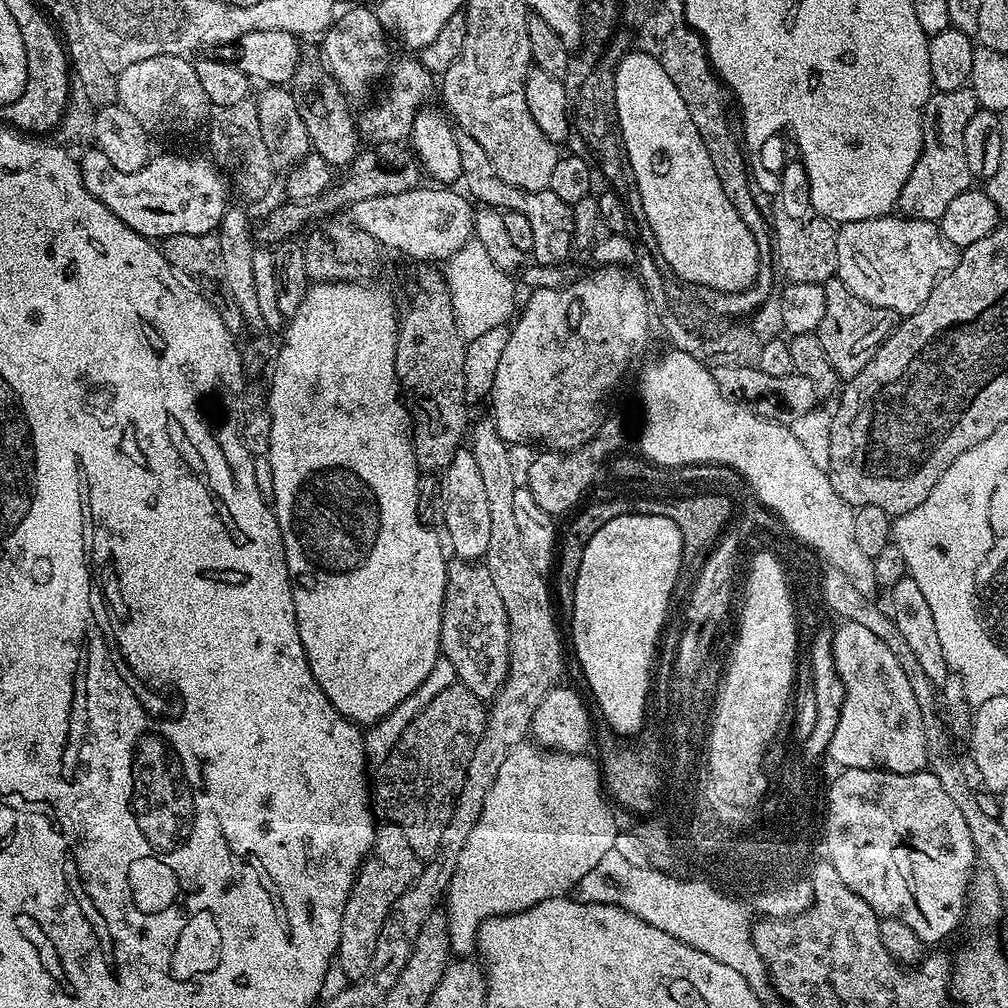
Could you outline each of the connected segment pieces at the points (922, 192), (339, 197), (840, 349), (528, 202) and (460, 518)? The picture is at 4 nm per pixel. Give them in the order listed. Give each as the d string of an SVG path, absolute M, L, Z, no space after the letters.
M968 86L949 92L933 91L931 98L924 103L924 145L914 170L910 170L910 178L906 178L906 186L902 186L902 194L898 194L896 199L899 215L910 220L938 222L949 209L950 202L973 187L974 177L970 174L970 166L966 166L966 146L962 144L962 138L966 135L966 126L970 118L974 118L977 107L974 94Z
M378 144L371 149L373 152L357 151L355 160L352 161L344 181L333 183L332 187L318 194L310 201L288 200L277 208L272 208L268 216L264 216L254 228L254 236L261 245L272 246L277 242L291 241L296 236L295 232L309 227L308 219L320 222L325 218L332 218L339 208L347 209L354 202L362 198L374 198L386 194L402 194L402 190L419 188L422 184L420 165L417 164L415 155L407 147L400 144Z
M837 275L830 277L823 285L826 310L815 334L818 342L822 342L826 358L830 358L830 366L834 366L834 370L845 381L853 380L886 342L888 335L896 329L898 317L895 312L882 306L874 306L855 296L846 286L846 282L842 282Z
M457 131L458 151L462 153L462 184L467 195L477 205L498 208L524 215L530 222L530 231L534 234L534 246L530 256L537 264L564 264L567 256L574 252L573 205L562 202L558 194L550 191L531 192L510 186L510 182L502 182L492 165L490 154L470 138L470 134Z
M462 446L452 458L450 458L450 464L442 469L442 477L444 476L444 485L441 483L439 485L438 491L444 501L444 522L442 525L443 531L448 531L448 540L447 543L450 545L452 543L452 548L456 553L454 553L455 559L458 560L467 560L469 562L479 561L486 554L486 546L490 542L490 506L486 499L486 489L484 488L484 484L482 483L482 477L480 472L478 471L478 462L474 459L474 454L472 453L471 447Z

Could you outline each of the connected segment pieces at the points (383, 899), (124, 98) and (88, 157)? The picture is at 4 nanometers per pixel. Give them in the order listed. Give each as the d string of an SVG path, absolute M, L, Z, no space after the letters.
M381 823L376 829L368 857L356 871L356 881L346 898L346 910L342 914L338 968L340 964L349 981L362 979L366 970L370 970L370 958L374 958L374 942L378 942L378 930L382 930L382 922L386 922L390 906L398 902L398 894L402 894L402 890L414 882L421 867L422 861L416 857L414 850L410 850L410 842L400 827Z
M159 56L146 58L146 62L134 62L134 66L126 66L115 73L116 98L121 108L126 109L149 134L157 137L168 136L171 132L192 132L203 125L210 116L210 105L202 86L198 83L196 65L188 56Z
M91 150L78 163L82 182L110 214L118 214L140 236L163 238L174 234L215 233L229 203L224 180L216 168L200 156L153 155L141 172L118 170L106 154Z

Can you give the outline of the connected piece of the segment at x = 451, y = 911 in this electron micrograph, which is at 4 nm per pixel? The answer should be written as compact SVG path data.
M525 742L519 744L508 755L506 762L502 762L502 767L498 770L498 778L494 778L494 786L490 786L490 794L486 794L482 814L478 818L474 830L470 830L470 838L466 838L466 846L462 846L458 866L454 870L454 878L448 884L446 893L446 906L448 904L448 908L446 907L444 913L447 918L448 937L453 955L466 958L475 953L477 931L480 929L482 921L488 920L492 916L509 916L515 912L526 910L530 906L538 906L538 902L546 902L555 896L571 893L571 888L573 891L579 885L580 880L586 878L586 874L590 874L590 870L594 870L594 866L598 866L602 854L615 849L618 829L616 829L615 822L612 821L612 812L608 809L609 801L606 799L606 792L602 787L600 770L593 761L591 764L586 757L587 755L584 754L545 750L535 743Z

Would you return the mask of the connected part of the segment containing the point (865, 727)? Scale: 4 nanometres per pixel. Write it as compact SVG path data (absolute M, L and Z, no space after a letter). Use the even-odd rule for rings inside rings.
M849 622L841 623L840 626L836 633L831 633L830 653L844 683L844 705L838 730L834 730L834 738L830 738L830 760L840 764L841 769L880 768L884 772L898 774L925 771L928 768L928 748L924 744L922 714L918 714L918 702L910 690L910 682L906 682L906 674L902 674L902 666L898 666L898 658L894 658L894 654L890 654L883 642L866 630L865 626Z

